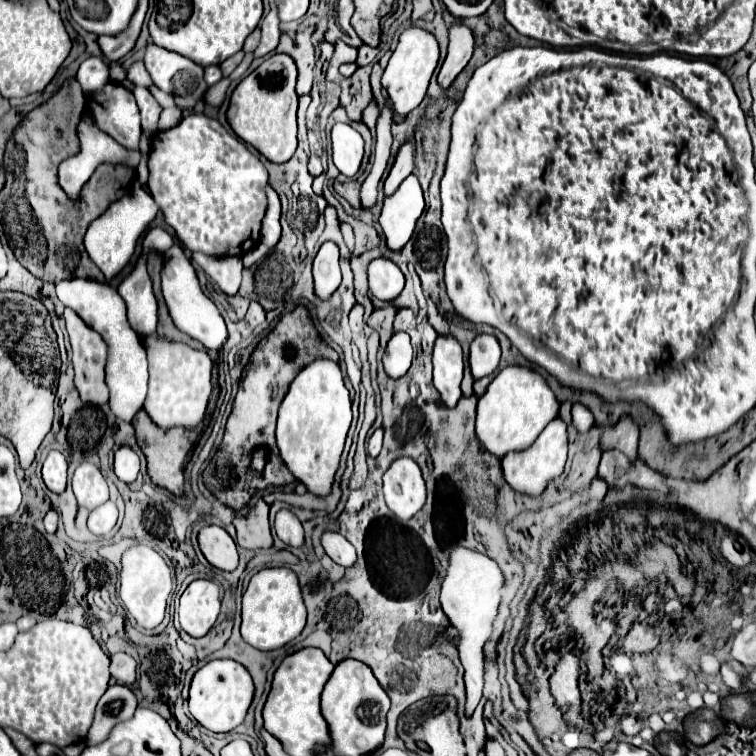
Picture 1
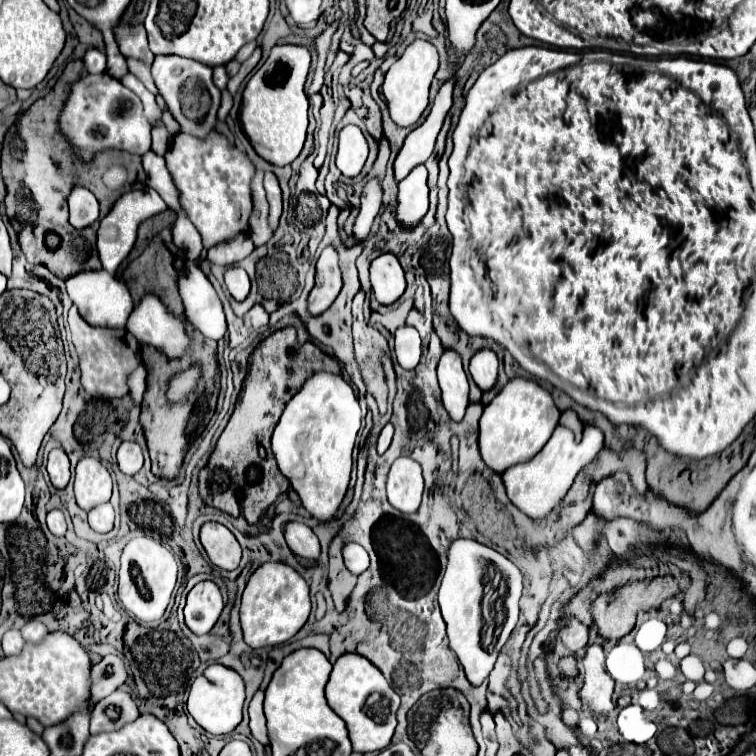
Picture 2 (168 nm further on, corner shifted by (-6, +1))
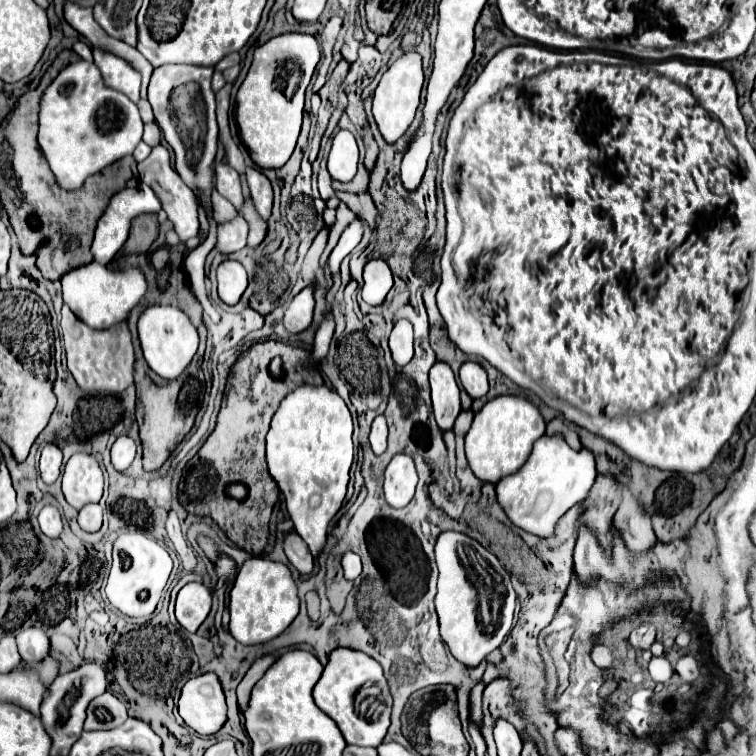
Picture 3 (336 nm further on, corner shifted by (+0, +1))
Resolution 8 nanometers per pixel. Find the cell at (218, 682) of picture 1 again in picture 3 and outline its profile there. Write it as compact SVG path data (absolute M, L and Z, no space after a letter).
M208 672L190 678L178 700L178 714L198 734L216 734L226 722L226 700L218 676Z

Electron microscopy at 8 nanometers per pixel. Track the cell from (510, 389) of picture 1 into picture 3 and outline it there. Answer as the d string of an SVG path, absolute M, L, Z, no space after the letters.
M498 396L484 404L474 416L472 428L466 434L466 460L474 476L482 482L496 484L522 468L530 456L532 444L544 434L546 424L534 404L518 396Z

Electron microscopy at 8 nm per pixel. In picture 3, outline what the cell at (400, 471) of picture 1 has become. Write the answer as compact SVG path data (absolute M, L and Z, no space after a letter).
M396 454L386 468L386 480L384 480L386 502L392 508L404 508L414 496L416 482L418 476L412 458L406 454Z

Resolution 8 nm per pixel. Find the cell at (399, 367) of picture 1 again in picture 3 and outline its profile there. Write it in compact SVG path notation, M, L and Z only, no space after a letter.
M398 320L392 328L392 334L390 334L392 358L398 366L406 366L412 360L412 356L414 356L412 342L414 342L412 324L408 320Z

